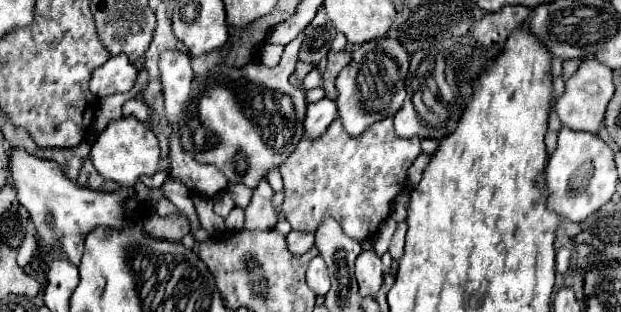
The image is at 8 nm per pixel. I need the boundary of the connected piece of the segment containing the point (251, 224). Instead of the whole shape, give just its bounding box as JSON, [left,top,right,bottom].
[245,178,277,230]

